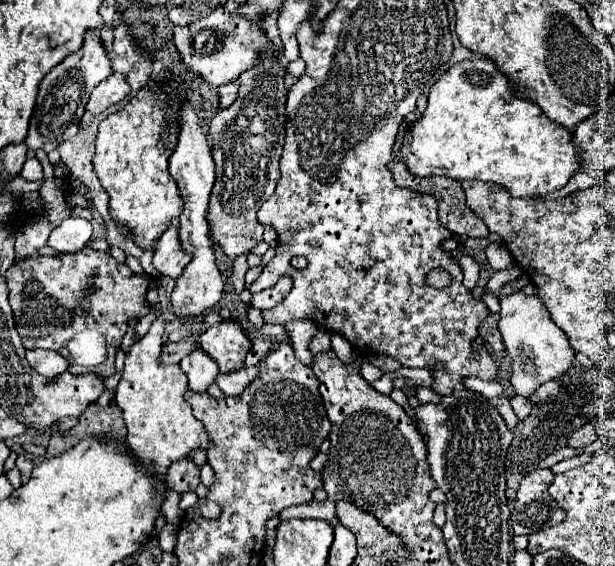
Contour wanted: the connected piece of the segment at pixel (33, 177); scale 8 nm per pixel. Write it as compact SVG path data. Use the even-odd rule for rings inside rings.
M36 157L28 158L23 165L20 175L31 182L41 180L43 178L43 168L39 160Z

